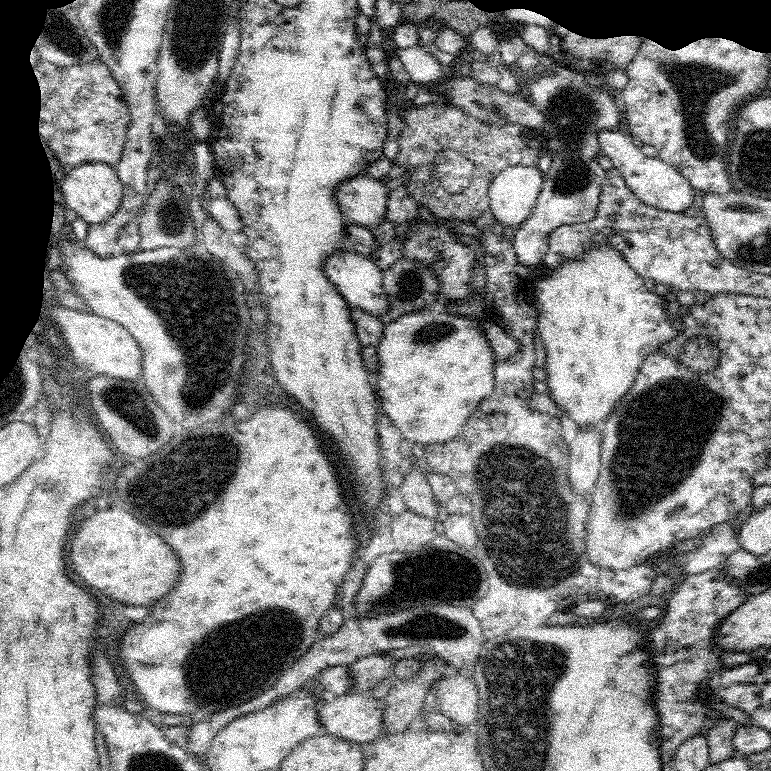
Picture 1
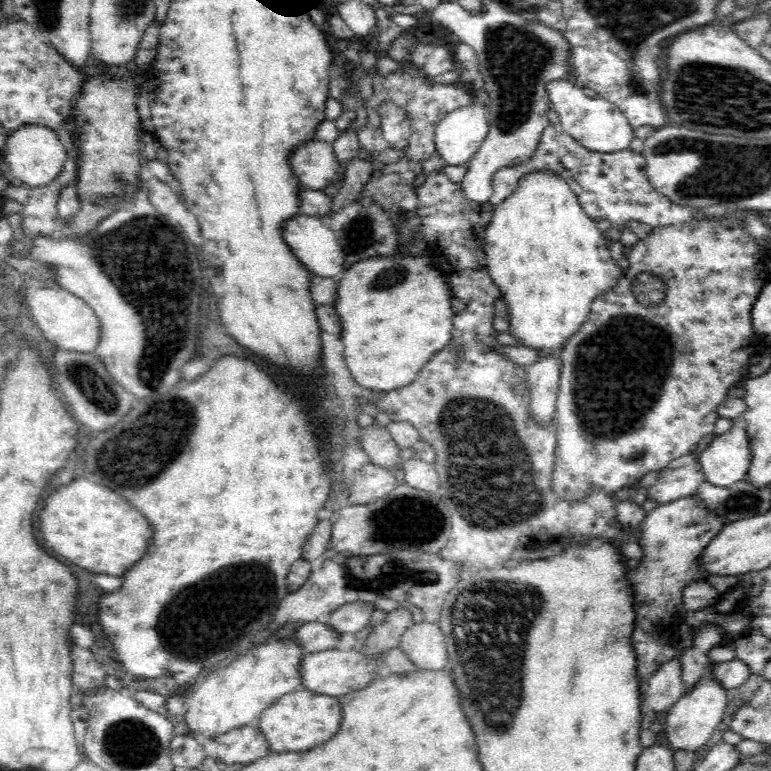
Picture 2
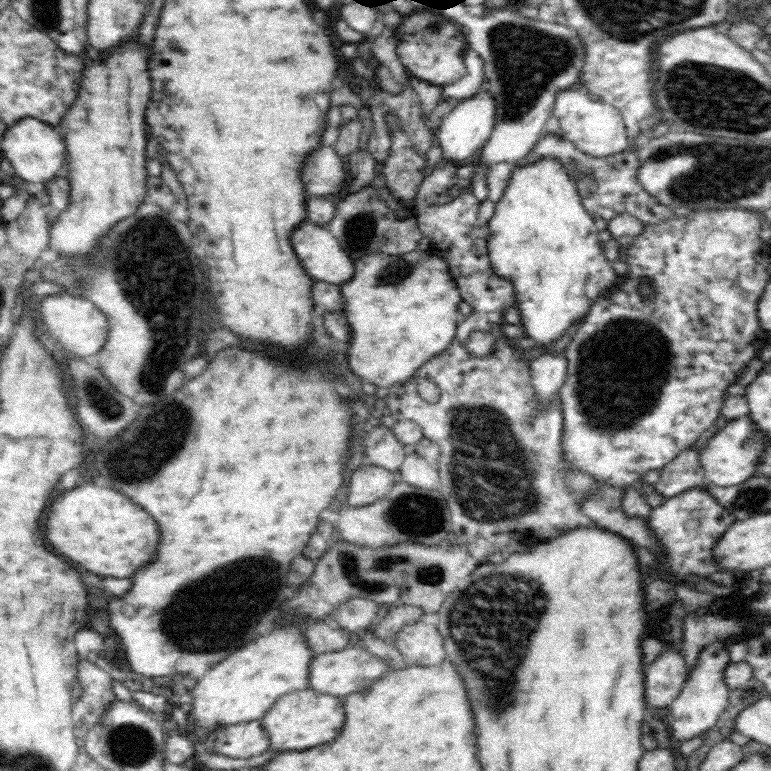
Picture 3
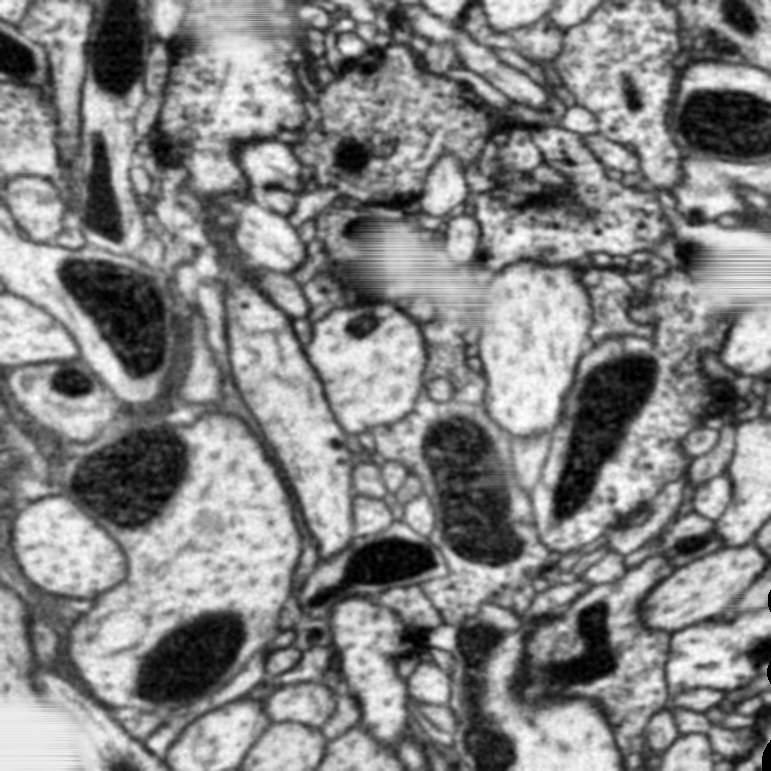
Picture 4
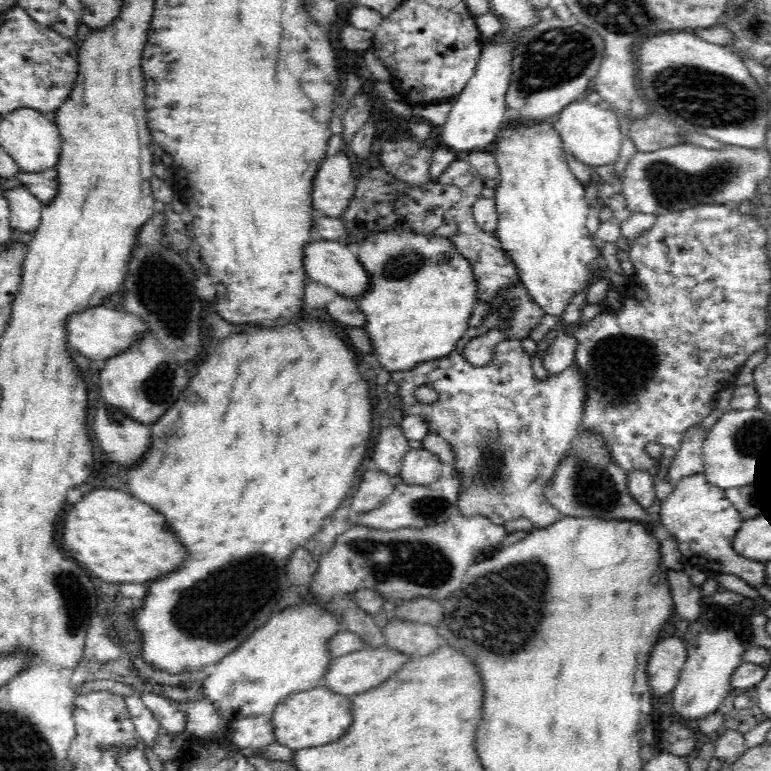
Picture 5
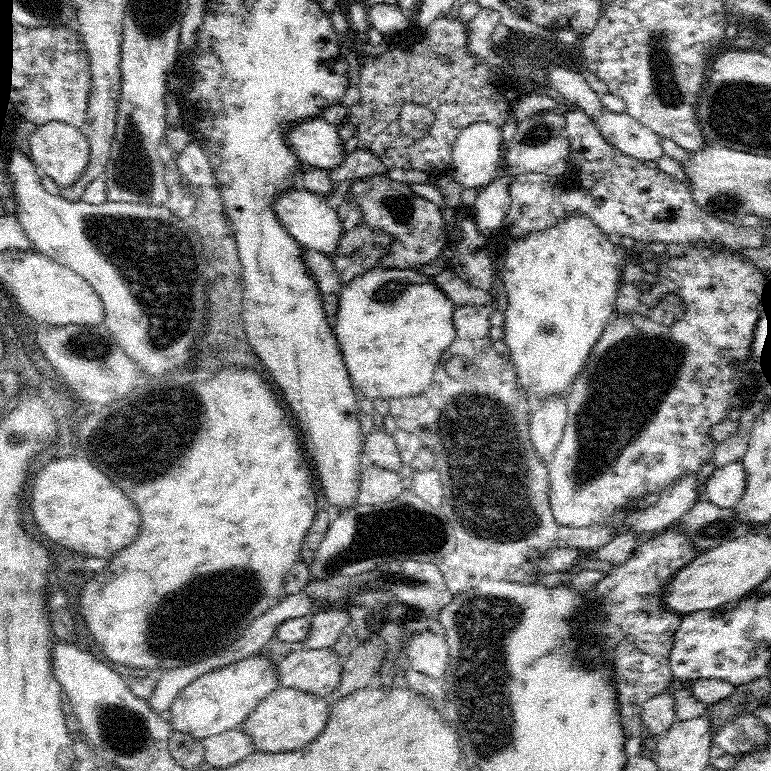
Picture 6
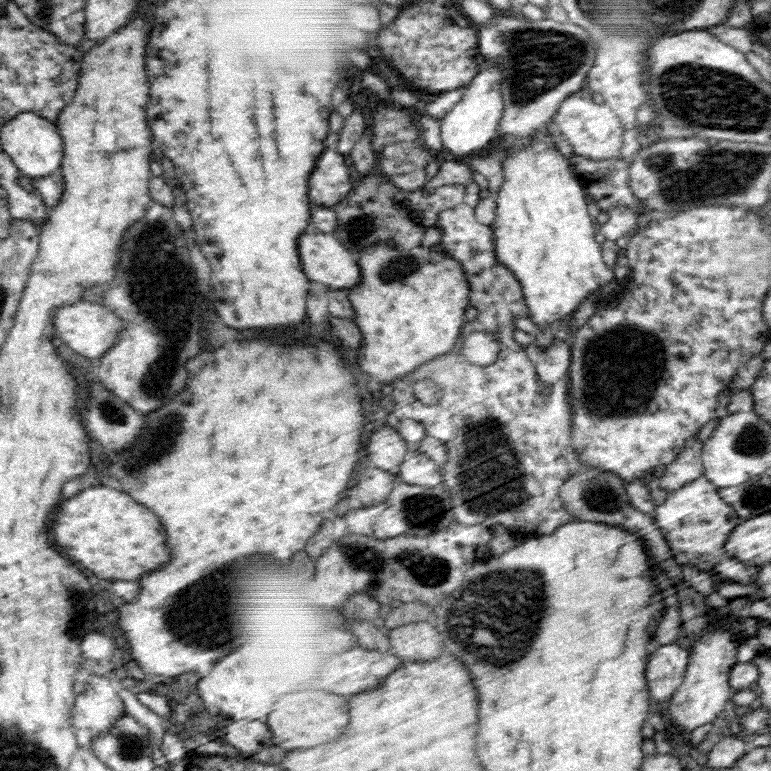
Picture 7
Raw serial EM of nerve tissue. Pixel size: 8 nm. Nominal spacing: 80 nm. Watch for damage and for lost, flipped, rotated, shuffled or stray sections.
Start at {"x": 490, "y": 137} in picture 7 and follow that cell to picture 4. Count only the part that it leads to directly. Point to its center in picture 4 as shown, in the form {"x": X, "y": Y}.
{"x": 445, "y": 187}

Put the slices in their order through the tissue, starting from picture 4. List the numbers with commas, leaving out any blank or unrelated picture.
4, 6, 1, 2, 3, 7, 5

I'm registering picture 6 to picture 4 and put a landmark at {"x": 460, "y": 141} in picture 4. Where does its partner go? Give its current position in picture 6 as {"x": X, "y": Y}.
{"x": 493, "y": 118}

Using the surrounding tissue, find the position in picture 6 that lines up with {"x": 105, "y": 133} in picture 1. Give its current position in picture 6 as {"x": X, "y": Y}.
{"x": 69, "y": 86}

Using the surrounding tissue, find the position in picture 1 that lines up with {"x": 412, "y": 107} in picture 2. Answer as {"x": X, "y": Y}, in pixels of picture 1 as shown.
{"x": 471, "y": 158}

